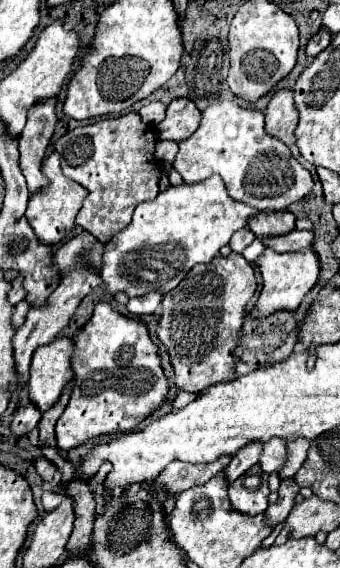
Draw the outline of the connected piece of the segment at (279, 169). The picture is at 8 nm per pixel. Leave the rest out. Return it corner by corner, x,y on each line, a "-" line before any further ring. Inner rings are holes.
228,100
216,102
202,112
198,130
180,142
174,170
186,184
218,174
232,200
256,210
286,210
290,204
302,200
314,186
312,174
292,158
288,146
264,132
264,114
252,108
240,108

